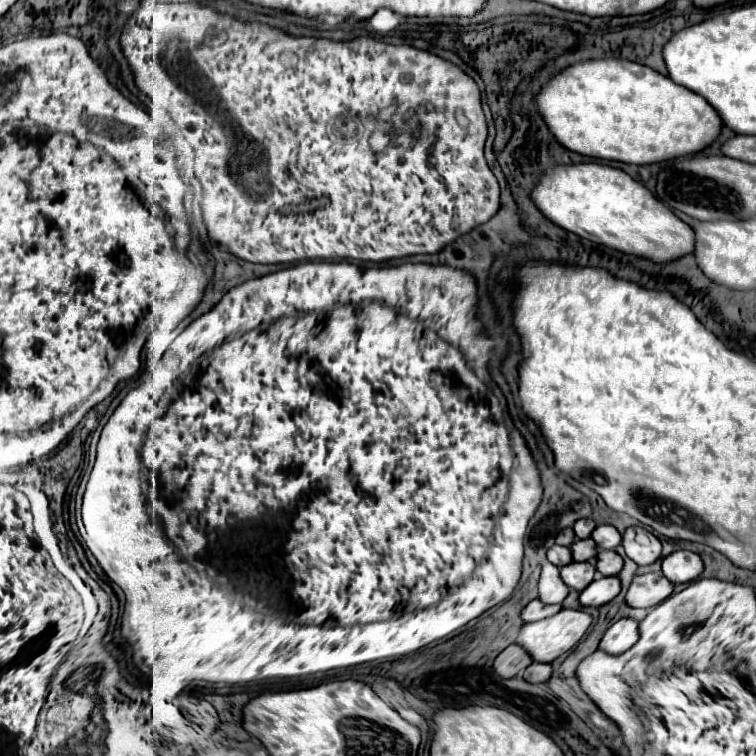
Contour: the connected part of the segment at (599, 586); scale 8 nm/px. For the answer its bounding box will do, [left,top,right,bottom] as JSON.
[580,577,620,607]

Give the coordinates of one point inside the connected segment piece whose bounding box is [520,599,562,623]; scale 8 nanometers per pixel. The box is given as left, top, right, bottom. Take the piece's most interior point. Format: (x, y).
(535, 610)

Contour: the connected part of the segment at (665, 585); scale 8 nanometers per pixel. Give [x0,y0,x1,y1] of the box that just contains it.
[626,573,674,607]

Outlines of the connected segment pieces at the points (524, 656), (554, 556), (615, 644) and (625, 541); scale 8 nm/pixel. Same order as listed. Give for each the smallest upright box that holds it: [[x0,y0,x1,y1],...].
[[494,645,532,679],[548,545,572,567],[598,617,638,655],[622,527,662,565]]

